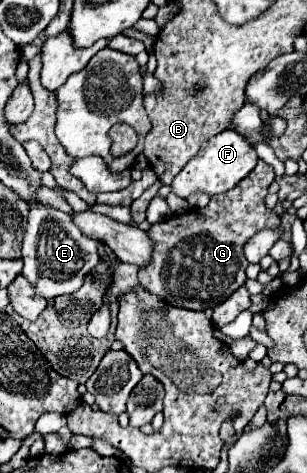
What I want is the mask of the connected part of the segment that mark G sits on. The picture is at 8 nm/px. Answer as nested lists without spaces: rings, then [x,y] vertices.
[[[258,160],[256,168],[242,182],[224,194],[212,196],[206,208],[192,208],[186,214],[152,224],[148,230],[152,256],[138,272],[140,286],[176,308],[206,310],[222,304],[246,282],[244,272],[248,260],[244,256],[244,244],[262,228],[280,224],[280,218],[264,204],[274,176],[274,168]]]

